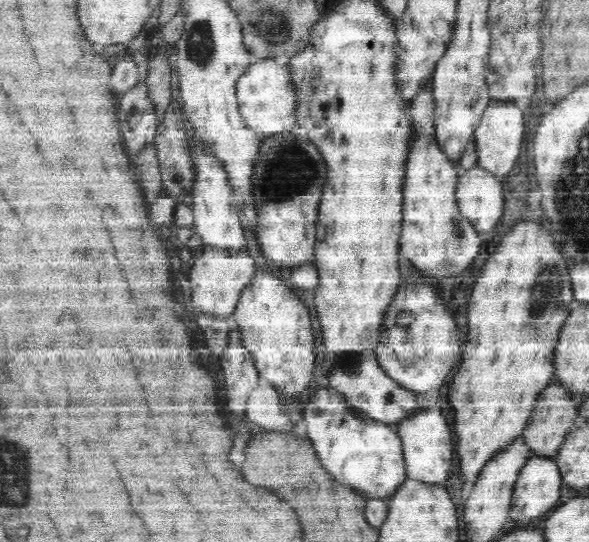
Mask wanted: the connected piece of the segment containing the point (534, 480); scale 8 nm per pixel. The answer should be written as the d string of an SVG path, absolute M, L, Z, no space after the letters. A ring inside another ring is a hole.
M532 453L522 467L518 482L515 484L513 504L509 512L510 518L524 523L547 515L557 505L558 498L562 496L560 493L562 483L564 483L563 475L554 456Z

